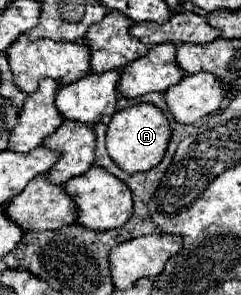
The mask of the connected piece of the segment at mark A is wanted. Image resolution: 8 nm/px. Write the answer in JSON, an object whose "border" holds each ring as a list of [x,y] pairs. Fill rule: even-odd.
{"border":[[[139,103],[123,111],[117,111],[111,117],[111,123],[107,125],[105,143],[109,157],[117,163],[117,167],[121,167],[129,175],[135,175],[141,171],[149,171],[157,167],[157,163],[161,163],[169,139],[171,139],[171,129],[163,111],[159,111],[149,103]]]}

